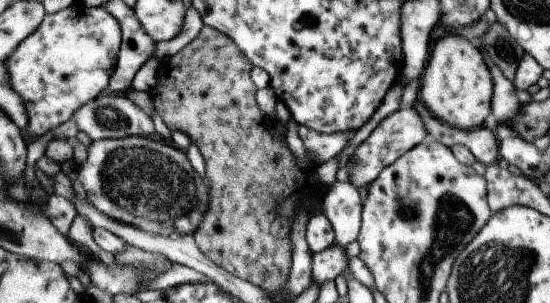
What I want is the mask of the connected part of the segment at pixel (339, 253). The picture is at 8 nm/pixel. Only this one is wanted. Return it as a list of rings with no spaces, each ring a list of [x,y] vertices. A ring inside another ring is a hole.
[[[332,244],[324,252],[314,253],[312,259],[313,280],[318,284],[336,280],[350,266],[350,257],[340,244]]]

